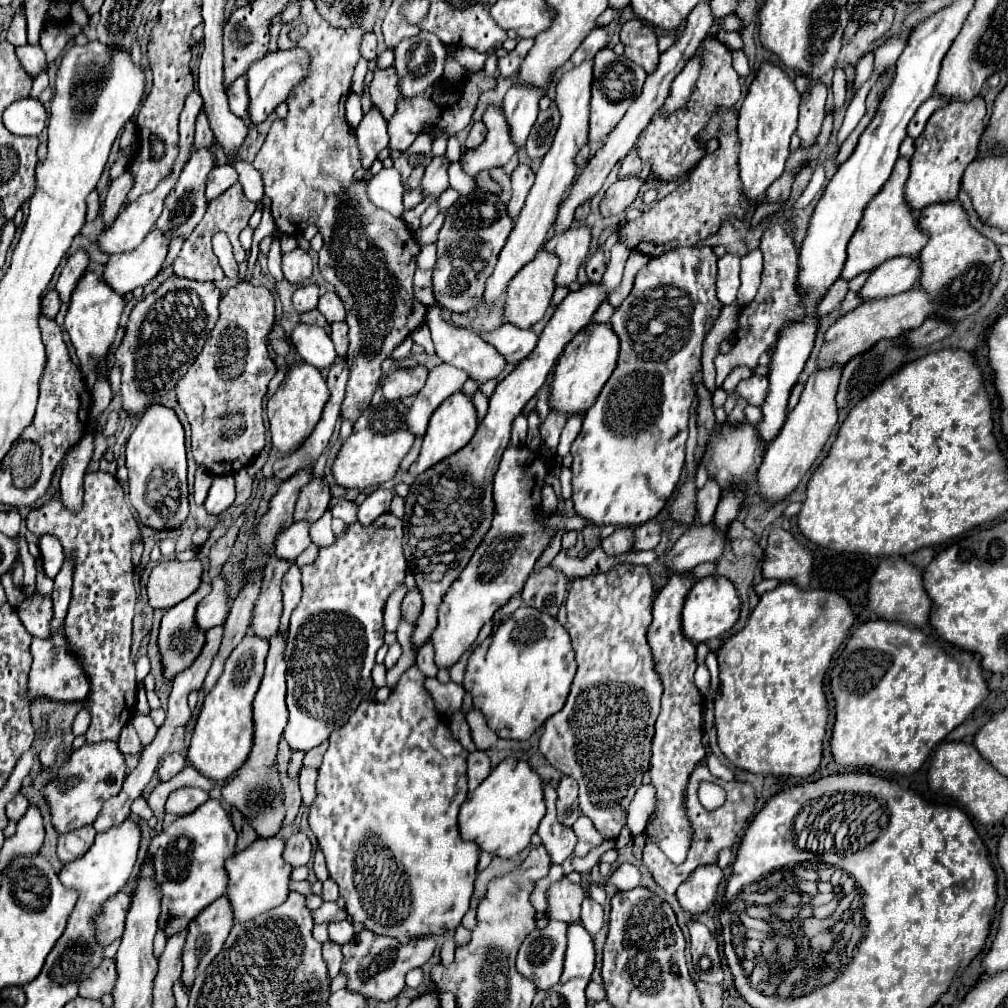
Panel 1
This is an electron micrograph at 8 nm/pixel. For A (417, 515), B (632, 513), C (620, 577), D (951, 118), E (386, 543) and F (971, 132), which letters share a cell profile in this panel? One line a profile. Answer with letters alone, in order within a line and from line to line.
A
B
C
D F
E

